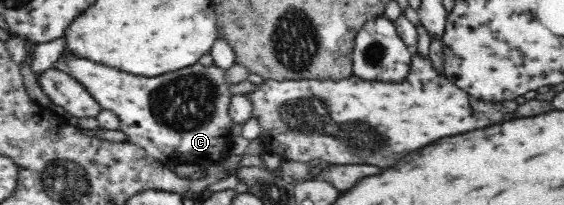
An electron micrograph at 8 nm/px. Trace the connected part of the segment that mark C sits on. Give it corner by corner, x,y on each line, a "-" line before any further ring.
65,51
54,65
56,70
82,83
100,108
116,114
126,140
141,146
152,158
160,161
180,158
185,164
196,163
202,168
226,158
232,119
228,114
230,84
225,80
224,70
214,65
204,68
193,64
176,72
138,77

